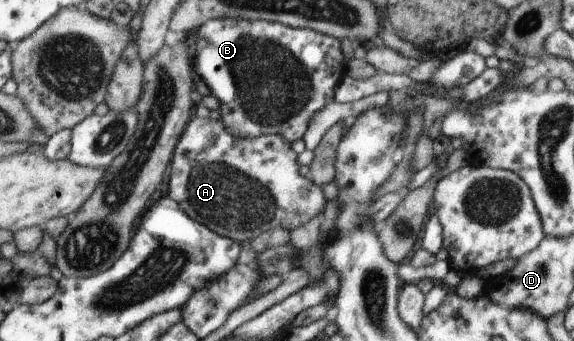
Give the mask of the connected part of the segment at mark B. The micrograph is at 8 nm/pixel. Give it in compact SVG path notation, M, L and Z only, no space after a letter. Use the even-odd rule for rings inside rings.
M217 17L209 19L202 27L198 29L198 46L196 46L196 55L192 57L194 73L208 86L211 95L217 98L221 103L222 124L228 130L228 134L236 138L258 138L264 135L282 136L288 143L292 144L298 139L302 139L308 131L312 118L320 113L326 106L335 102L336 88L340 85L343 77L346 76L346 58L341 50L341 41L332 36L327 36L314 30L303 27L288 27L287 25L264 20L230 19L228 17Z

